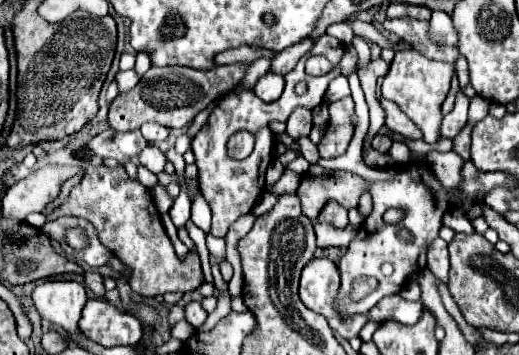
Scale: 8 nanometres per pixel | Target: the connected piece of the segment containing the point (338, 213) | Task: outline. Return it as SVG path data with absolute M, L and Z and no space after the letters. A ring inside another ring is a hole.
M326 204L324 210L320 212L320 222L328 222L336 228L346 228L348 226L348 210L342 208L340 204Z

